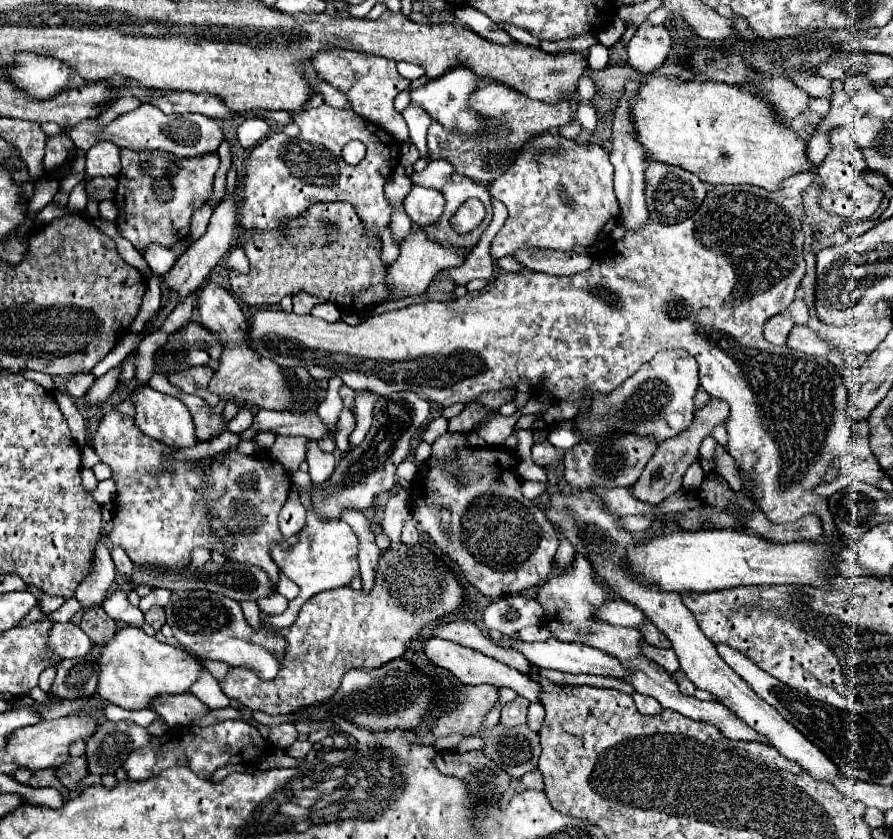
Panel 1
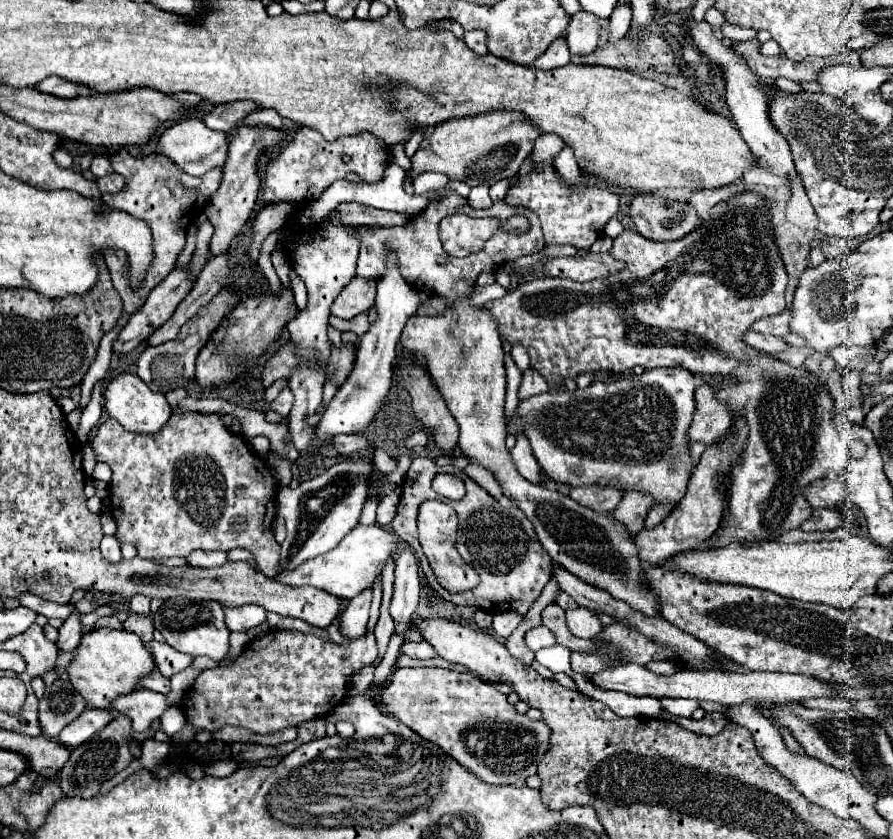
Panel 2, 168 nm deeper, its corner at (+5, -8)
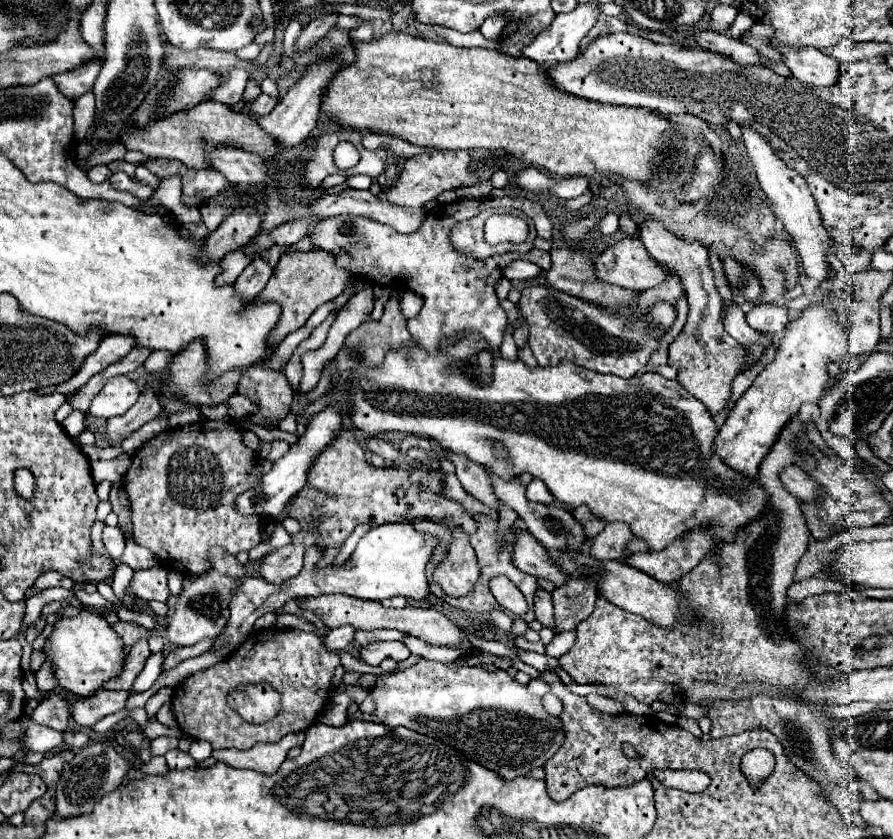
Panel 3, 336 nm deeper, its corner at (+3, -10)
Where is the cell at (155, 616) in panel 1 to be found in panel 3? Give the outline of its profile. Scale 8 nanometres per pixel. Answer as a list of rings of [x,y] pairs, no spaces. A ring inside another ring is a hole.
[[[117,621],[113,625],[113,631],[121,637],[123,645],[125,647],[131,647],[135,641],[139,639],[149,639],[149,631],[139,627],[139,625],[133,625],[133,623],[123,623],[123,621]]]

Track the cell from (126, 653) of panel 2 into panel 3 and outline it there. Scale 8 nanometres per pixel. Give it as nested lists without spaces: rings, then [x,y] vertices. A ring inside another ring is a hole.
[[[81,609],[75,617],[59,617],[53,623],[53,633],[47,637],[43,653],[45,661],[49,661],[53,667],[53,675],[59,687],[79,697],[93,695],[103,687],[105,681],[117,677],[125,665],[127,655],[105,617],[91,609]]]

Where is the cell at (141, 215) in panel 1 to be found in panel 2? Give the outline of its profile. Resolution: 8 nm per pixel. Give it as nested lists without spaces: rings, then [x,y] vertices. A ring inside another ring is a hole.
[[[121,149],[119,153],[111,155],[109,157],[113,169],[123,175],[125,179],[125,187],[115,193],[115,195],[103,195],[103,201],[107,205],[111,205],[113,209],[119,209],[119,211],[125,211],[137,219],[143,219],[151,233],[153,233],[153,261],[151,261],[151,267],[147,269],[145,273],[145,279],[139,287],[131,287],[131,281],[127,277],[127,263],[123,263],[123,259],[119,259],[121,255],[125,255],[125,251],[119,251],[115,253],[113,249],[107,249],[105,253],[105,263],[111,271],[111,277],[113,277],[113,285],[115,289],[119,291],[121,299],[123,299],[123,315],[119,317],[119,321],[115,323],[115,327],[101,339],[101,345],[99,345],[99,353],[97,353],[97,359],[91,363],[83,383],[81,383],[81,403],[79,407],[85,407],[89,403],[89,397],[91,397],[91,389],[95,385],[95,381],[103,379],[107,375],[107,363],[111,359],[111,347],[113,347],[113,341],[117,337],[117,333],[127,325],[129,317],[143,305],[143,301],[147,299],[147,295],[151,293],[151,289],[155,289],[165,277],[167,273],[171,273],[171,269],[175,267],[175,261],[177,261],[177,255],[181,253],[183,245],[185,245],[185,235],[187,235],[187,227],[193,222],[193,218],[197,215],[201,215],[205,203],[215,193],[215,189],[219,187],[221,183],[221,169],[215,167],[211,171],[207,171],[203,177],[193,177],[193,175],[187,175],[183,173],[171,159],[163,157],[163,155],[147,155],[147,157],[131,157],[125,149]]]

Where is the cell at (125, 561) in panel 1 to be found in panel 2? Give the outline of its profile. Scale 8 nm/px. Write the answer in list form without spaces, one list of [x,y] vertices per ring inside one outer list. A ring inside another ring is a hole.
[[[103,537],[101,541],[101,553],[107,561],[111,563],[119,563],[121,561],[121,547],[119,547],[119,541],[115,541],[115,537]]]

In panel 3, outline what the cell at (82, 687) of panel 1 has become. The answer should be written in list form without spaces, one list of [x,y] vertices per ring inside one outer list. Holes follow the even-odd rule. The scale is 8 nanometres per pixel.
[[[49,695],[47,699],[43,699],[35,711],[33,711],[33,721],[37,721],[39,725],[51,727],[55,731],[65,731],[69,725],[69,711],[71,711],[71,701],[67,701],[61,695]]]

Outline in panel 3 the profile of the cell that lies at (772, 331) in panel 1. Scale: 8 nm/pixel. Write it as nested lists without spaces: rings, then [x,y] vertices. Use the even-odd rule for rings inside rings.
[[[755,305],[745,319],[755,331],[781,333],[789,323],[789,311],[783,305]]]

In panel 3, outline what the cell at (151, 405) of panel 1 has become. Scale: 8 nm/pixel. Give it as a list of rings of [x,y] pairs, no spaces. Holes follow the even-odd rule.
[[[117,375],[109,379],[103,389],[95,395],[89,413],[95,419],[111,419],[117,415],[125,415],[125,411],[137,401],[137,385],[125,375]]]

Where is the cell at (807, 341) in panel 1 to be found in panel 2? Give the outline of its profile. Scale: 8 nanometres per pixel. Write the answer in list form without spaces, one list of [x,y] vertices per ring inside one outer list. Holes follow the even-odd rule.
[[[749,331],[743,339],[749,345],[755,345],[757,349],[763,349],[763,351],[767,351],[771,355],[777,355],[777,353],[789,349],[789,343],[785,339],[781,339],[781,337],[775,337],[775,335],[759,335],[755,331]]]

